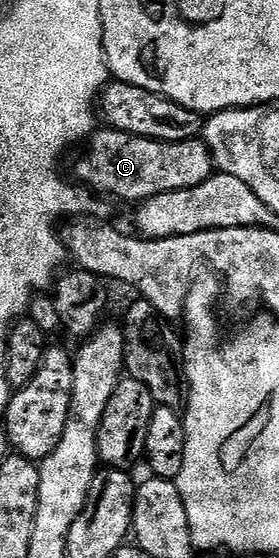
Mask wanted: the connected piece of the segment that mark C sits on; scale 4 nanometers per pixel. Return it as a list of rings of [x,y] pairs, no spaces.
[[[102,126],[85,141],[84,147],[86,149],[83,150],[82,157],[74,164],[75,174],[73,175],[91,192],[95,194],[103,192],[106,196],[119,196],[122,200],[141,202],[151,200],[153,196],[168,194],[172,190],[188,190],[192,186],[200,186],[200,182],[208,182],[208,178],[216,172],[210,147],[202,138],[184,142],[164,142]]]

